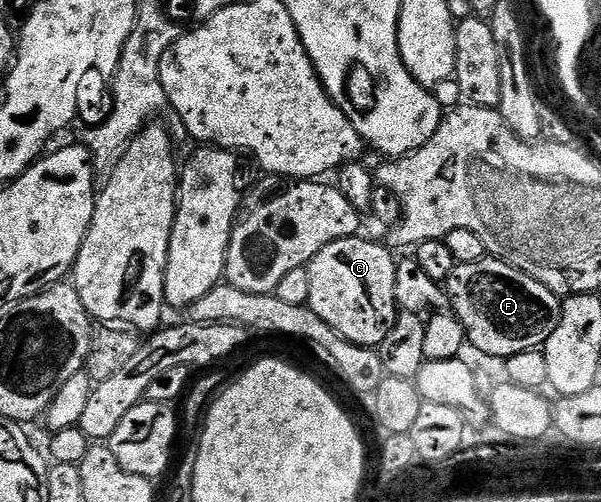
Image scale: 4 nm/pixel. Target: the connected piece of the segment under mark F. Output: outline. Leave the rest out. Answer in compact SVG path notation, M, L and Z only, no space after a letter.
M495 257L477 263L457 263L447 281L451 310L464 327L469 344L484 355L506 361L514 353L535 351L558 329L561 300L534 277Z

